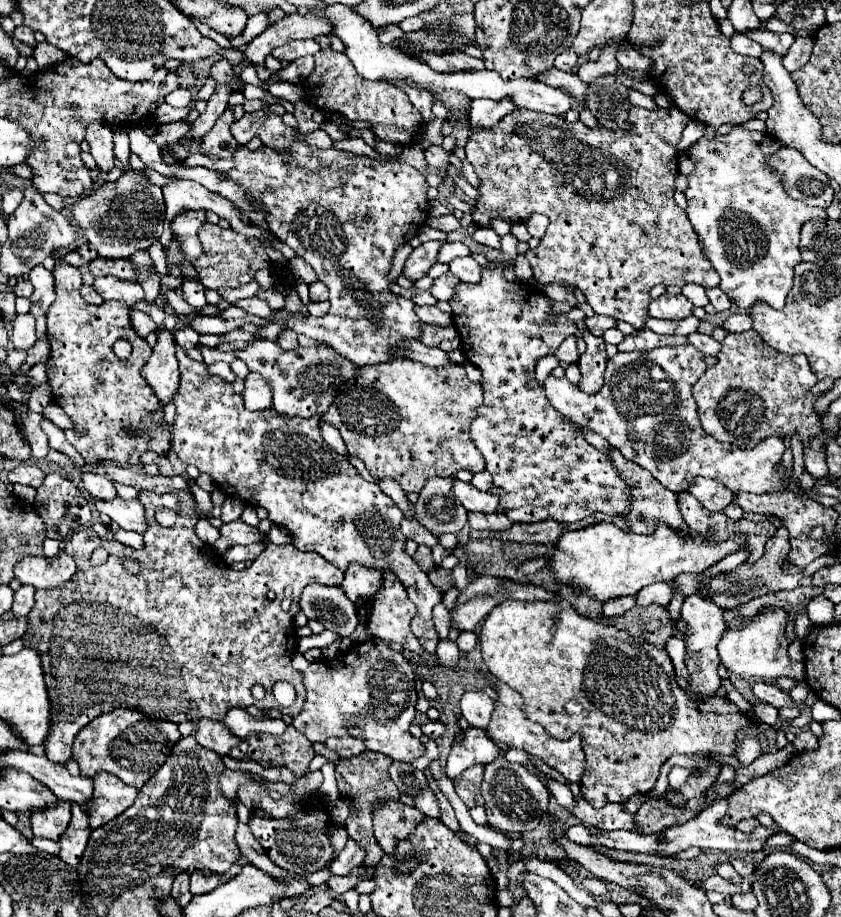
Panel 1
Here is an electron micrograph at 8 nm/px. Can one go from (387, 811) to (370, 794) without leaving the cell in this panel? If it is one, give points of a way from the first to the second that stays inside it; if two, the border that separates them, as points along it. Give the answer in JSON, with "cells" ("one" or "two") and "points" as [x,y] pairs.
{"cells":"two","points":[[385,853],[381,843],[375,839],[373,833],[373,811],[382,800],[399,799]]}

